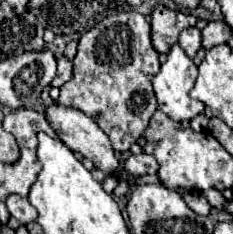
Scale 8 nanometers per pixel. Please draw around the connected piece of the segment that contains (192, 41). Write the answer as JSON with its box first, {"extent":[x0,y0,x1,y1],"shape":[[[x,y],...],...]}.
{"extent":[178,27,202,57],"shape":[[[196,27],[184,29],[184,31],[180,33],[178,43],[180,43],[180,47],[186,51],[188,57],[194,57],[196,51],[202,47],[202,43],[200,43],[200,31],[198,31]]]}

